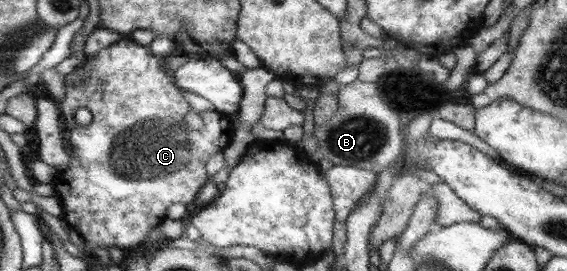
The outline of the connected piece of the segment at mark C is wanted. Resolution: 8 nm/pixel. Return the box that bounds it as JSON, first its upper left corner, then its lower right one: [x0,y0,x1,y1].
[51,37,233,252]

